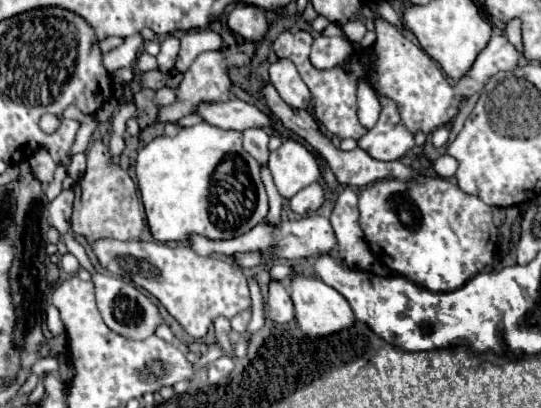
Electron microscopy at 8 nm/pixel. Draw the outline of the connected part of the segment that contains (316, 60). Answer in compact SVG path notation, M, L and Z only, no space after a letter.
M317 35L311 49L311 63L317 69L331 69L339 63L345 63L353 53L353 45L345 43L341 37L323 37Z

